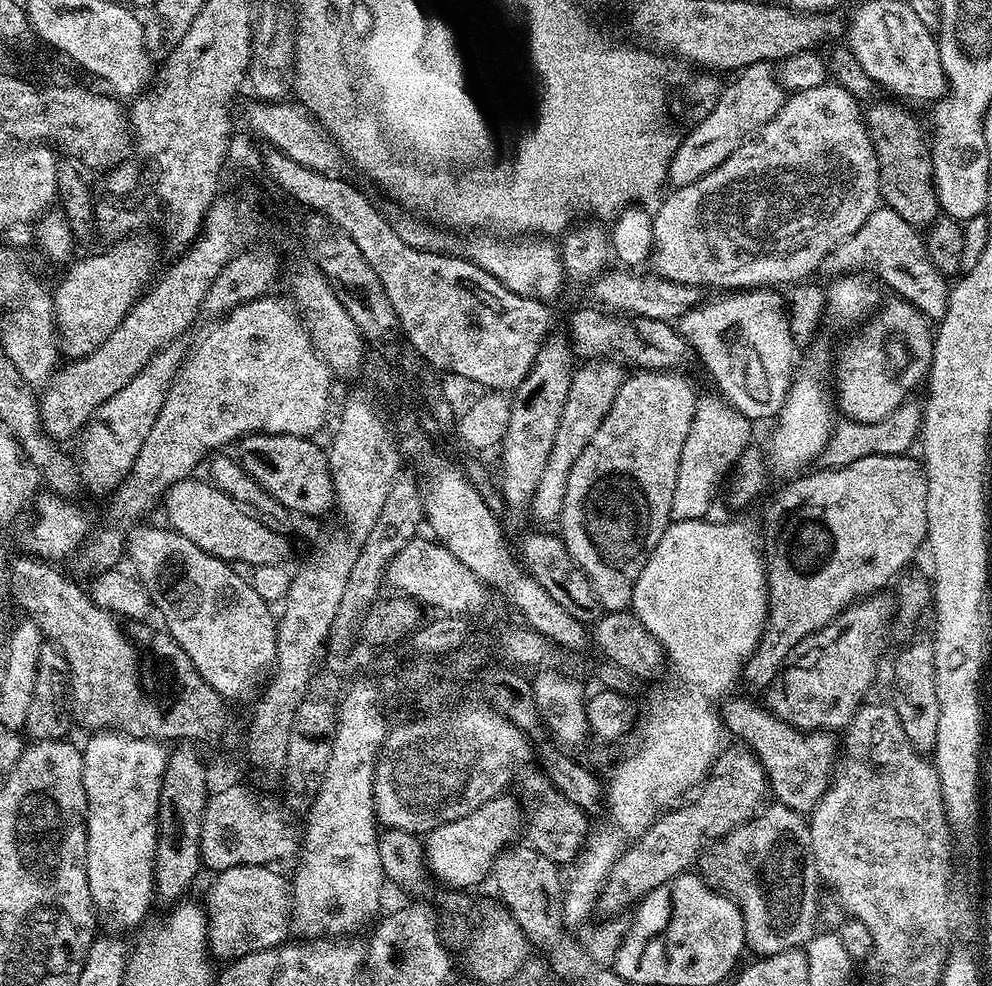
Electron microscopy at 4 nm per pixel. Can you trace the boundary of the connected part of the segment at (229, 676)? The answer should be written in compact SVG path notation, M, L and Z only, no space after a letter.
M163 527L127 533L126 556L136 567L132 567L135 575L151 596L155 611L160 611L168 635L186 650L200 677L225 701L254 696L265 679L264 671L276 662L278 620L274 612L272 616L273 609L229 561L206 554L190 538Z

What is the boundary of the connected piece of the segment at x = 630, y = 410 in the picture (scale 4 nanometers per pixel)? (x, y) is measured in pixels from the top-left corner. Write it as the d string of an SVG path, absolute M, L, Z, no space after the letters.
M647 370L637 371L636 376L629 375L624 385L618 390L606 418L602 418L602 426L598 426L594 438L590 438L586 450L578 454L574 466L570 470L570 478L566 482L566 498L560 511L558 521L559 535L563 537L566 550L570 558L585 572L586 578L592 584L593 594L596 596L599 607L605 613L625 611L632 603L634 586L638 582L638 574L642 574L642 566L646 566L648 555L658 546L662 534L668 528L672 520L672 503L674 502L674 486L678 482L678 462L682 458L682 446L686 446L686 434L690 434L690 422L694 422L698 395L692 380L688 376L679 376L679 371L669 370L666 372L650 372Z

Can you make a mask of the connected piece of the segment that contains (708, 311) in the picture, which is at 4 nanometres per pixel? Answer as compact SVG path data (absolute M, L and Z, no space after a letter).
M736 290L731 294L720 294L717 300L705 299L680 317L678 330L692 347L693 353L704 363L712 375L721 397L742 415L753 422L771 421L780 415L780 407L786 402L786 394L792 385L798 345L792 337L786 300L776 290Z

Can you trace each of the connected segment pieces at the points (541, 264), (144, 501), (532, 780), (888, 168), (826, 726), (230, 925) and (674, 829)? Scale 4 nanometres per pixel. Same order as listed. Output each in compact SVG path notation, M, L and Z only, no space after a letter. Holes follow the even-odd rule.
M533 236L511 240L496 239L500 240L486 238L472 243L468 254L475 264L496 277L507 289L520 297L532 297L546 302L559 292L563 283L565 284L563 257L553 241Z
M269 294L238 306L233 312L217 319L213 323L216 325L190 348L150 434L146 434L140 456L114 493L114 515L129 516L132 520L146 515L155 504L157 507L158 498L163 497L169 486L187 480L195 473L192 471L204 455L207 457L223 449L220 447L231 440L236 442L252 433L316 436L315 432L328 416L334 373L316 353L303 320L287 303L284 305L274 297Z
M543 774L528 776L524 781L519 781L520 788L524 791L524 796L532 800L528 804L530 810L526 814L526 837L527 843L538 854L546 854L558 866L568 866L575 861L576 857L584 850L590 835L588 828L589 813L574 806L573 802L568 802L563 794L557 792L555 785L551 783ZM540 796L540 801L536 801Z
M892 102L896 104L876 104L873 103L871 107L872 109L867 109L866 112L866 123L868 126L868 137L870 138L870 142L874 146L874 154L876 155L876 162L878 164L878 174L880 175L880 198L881 201L887 207L892 208L898 214L902 216L906 220L906 222L910 223L919 230L924 230L929 227L929 225L935 223L938 216L941 215L940 203L938 202L938 198L936 197L936 188L932 185L932 154L930 151L929 141L926 139L926 132L923 132L920 129L920 124L915 120L914 117L911 116L910 113L906 112L900 105L901 103Z
M888 594L857 600L825 628L802 638L766 689L767 710L805 733L847 729L876 680L876 667L888 640L888 623L894 620L893 597L884 595Z
M243 864L211 877L206 903L208 951L217 961L231 962L258 950L277 948L289 939L292 889L276 871L263 864Z
M725 747L717 755L710 775L699 789L700 800L657 816L635 843L625 847L618 862L614 862L600 892L598 908L601 913L620 914L625 911L623 908L631 909L639 904L646 894L650 894L650 890L689 871L693 867L692 863L699 858L700 851L707 846L708 840L719 841L721 836L733 832L739 824L745 824L761 811L765 803L764 794L766 796L769 791L768 777L750 747L737 747Z

